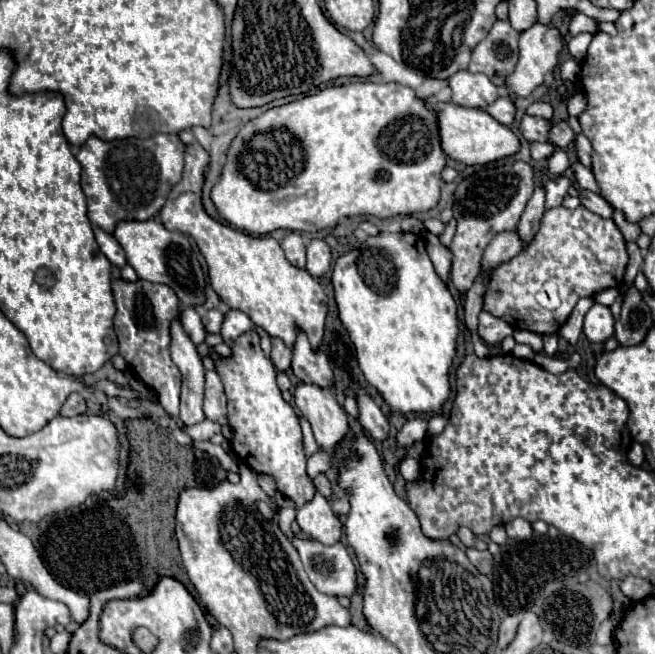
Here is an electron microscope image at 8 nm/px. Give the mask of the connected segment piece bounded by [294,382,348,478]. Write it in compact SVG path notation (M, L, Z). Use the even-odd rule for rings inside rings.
M298 382L296 388L294 388L294 400L296 400L296 406L300 408L302 416L308 418L308 422L312 424L316 442L320 446L320 452L316 452L314 456L310 456L310 460L308 460L308 476L316 478L320 472L328 470L330 458L332 458L332 450L336 448L336 444L342 440L342 436L348 430L348 416L342 410L342 406L336 402L336 398L334 398L334 394L332 394L330 388L320 388L316 384Z

